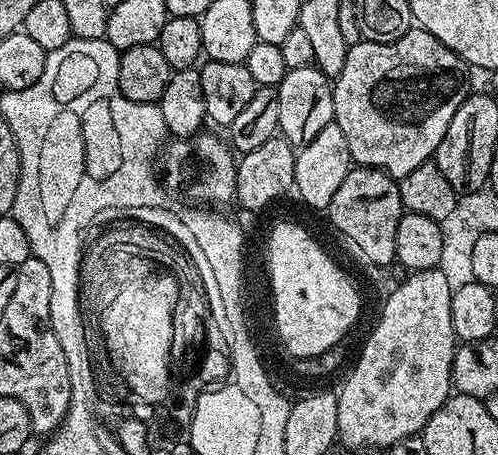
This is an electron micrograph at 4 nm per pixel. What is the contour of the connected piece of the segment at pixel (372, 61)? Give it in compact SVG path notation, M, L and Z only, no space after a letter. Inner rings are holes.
M422 29L409 30L392 43L361 41L348 47L345 69L333 79L333 105L334 123L341 125L341 133L345 133L352 164L383 171L398 181L413 173L417 165L428 162L441 144L453 115L469 94L467 71L468 64L460 55Z

